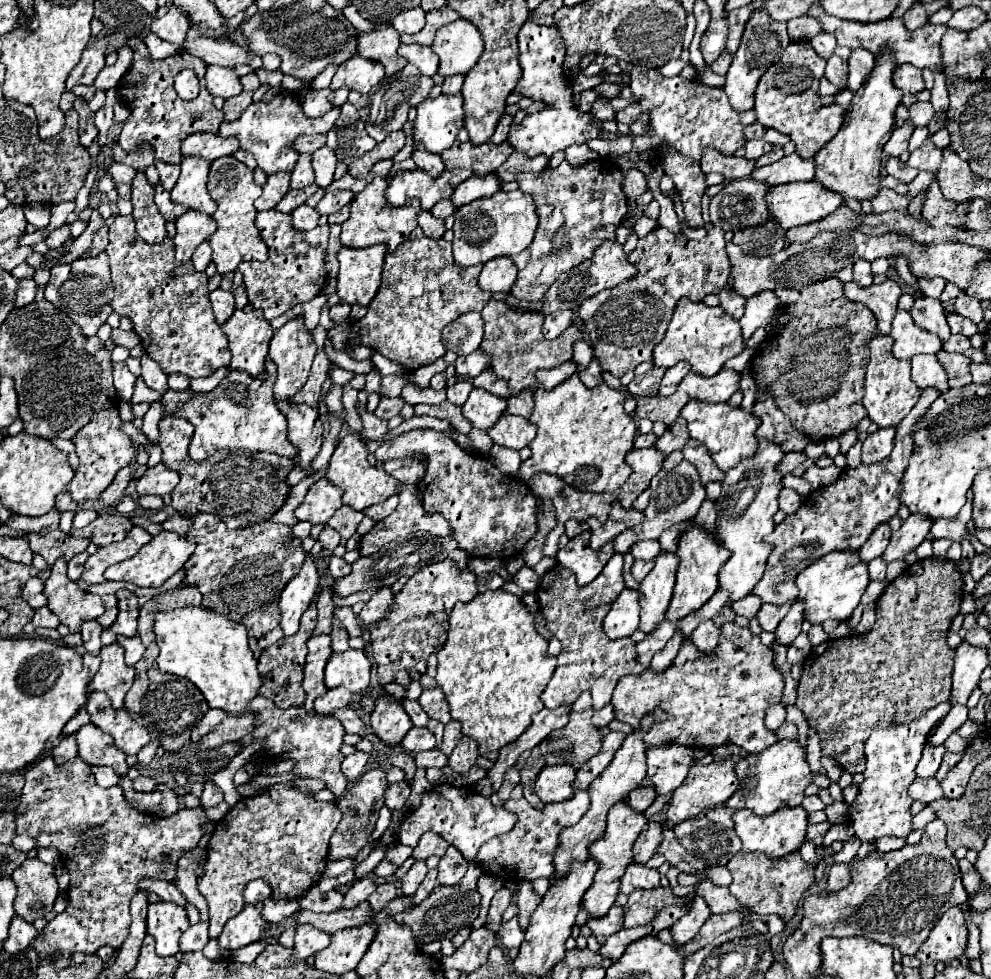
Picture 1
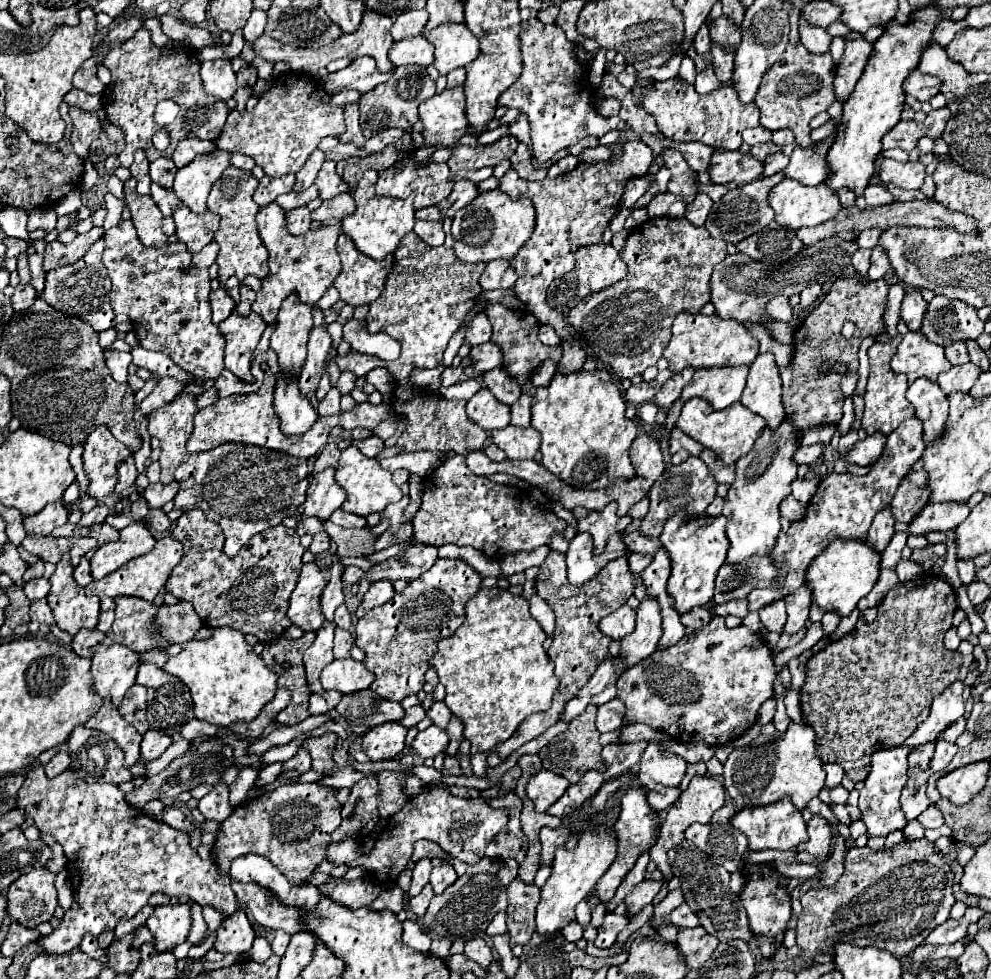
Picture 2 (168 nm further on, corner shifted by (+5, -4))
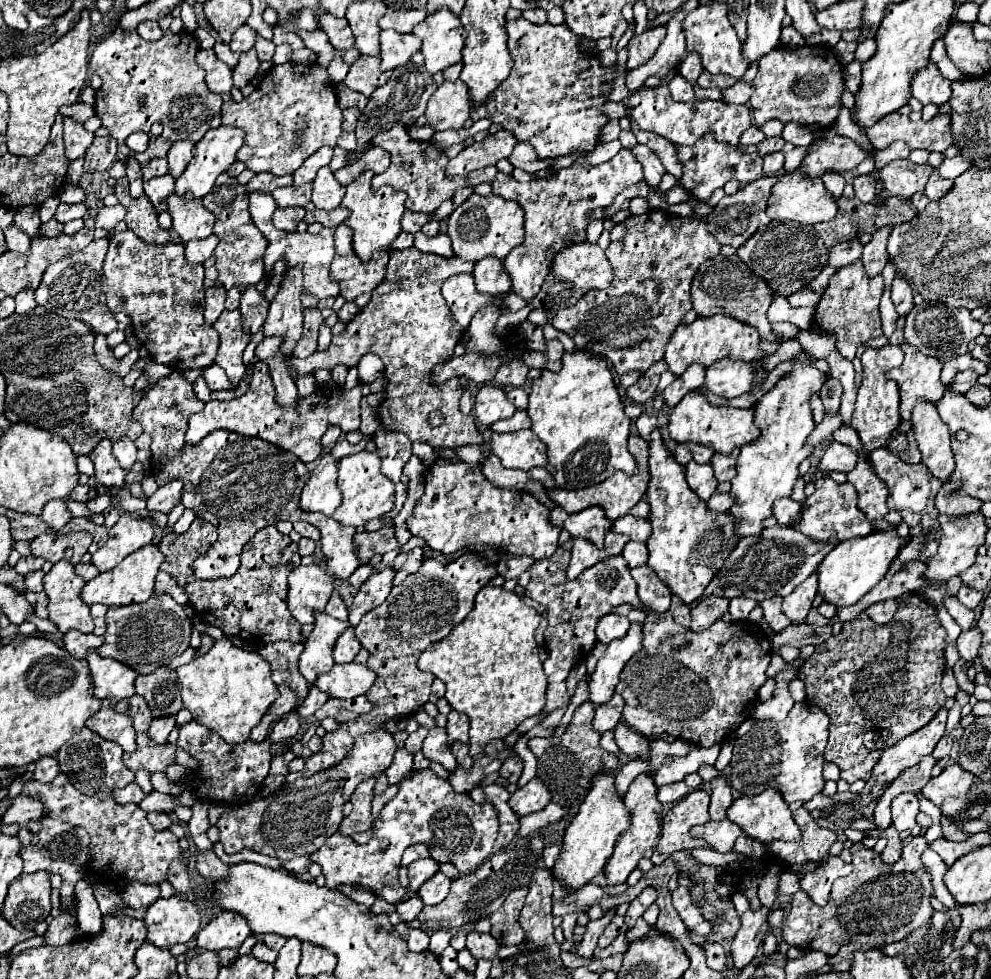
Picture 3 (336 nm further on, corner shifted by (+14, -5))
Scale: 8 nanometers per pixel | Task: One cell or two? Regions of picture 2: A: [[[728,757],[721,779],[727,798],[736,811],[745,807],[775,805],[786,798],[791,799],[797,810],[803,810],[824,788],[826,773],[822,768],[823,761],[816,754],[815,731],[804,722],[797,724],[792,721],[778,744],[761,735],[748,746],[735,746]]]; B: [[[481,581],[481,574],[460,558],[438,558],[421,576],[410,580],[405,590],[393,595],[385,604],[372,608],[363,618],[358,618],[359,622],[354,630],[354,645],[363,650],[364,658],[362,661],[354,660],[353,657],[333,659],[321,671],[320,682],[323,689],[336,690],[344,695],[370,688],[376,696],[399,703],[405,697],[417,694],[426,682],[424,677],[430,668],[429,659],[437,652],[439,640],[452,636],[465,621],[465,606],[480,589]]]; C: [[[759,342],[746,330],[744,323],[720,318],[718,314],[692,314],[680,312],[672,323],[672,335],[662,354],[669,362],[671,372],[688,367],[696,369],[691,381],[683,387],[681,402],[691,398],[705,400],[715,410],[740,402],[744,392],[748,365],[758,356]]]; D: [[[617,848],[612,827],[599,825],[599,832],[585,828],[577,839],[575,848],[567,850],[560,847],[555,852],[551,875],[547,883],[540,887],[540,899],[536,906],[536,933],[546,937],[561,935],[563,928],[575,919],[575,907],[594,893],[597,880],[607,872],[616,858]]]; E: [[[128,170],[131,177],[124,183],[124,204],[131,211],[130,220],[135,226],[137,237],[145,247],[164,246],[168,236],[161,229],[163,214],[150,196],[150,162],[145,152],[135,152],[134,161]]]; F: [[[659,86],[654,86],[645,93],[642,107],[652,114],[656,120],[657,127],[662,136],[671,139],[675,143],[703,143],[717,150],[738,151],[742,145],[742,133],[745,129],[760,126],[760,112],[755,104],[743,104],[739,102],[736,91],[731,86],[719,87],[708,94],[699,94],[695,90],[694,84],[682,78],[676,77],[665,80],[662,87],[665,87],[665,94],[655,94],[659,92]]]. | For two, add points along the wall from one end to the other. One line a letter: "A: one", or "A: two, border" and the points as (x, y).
A: one
B: two, border (362, 661), (374, 675), (369, 687)
C: two, border (747, 365), (723, 365), (696, 369)
D: one
E: two, border (131, 177), (136, 182), (135, 188), (140, 193), (149, 195)
F: one

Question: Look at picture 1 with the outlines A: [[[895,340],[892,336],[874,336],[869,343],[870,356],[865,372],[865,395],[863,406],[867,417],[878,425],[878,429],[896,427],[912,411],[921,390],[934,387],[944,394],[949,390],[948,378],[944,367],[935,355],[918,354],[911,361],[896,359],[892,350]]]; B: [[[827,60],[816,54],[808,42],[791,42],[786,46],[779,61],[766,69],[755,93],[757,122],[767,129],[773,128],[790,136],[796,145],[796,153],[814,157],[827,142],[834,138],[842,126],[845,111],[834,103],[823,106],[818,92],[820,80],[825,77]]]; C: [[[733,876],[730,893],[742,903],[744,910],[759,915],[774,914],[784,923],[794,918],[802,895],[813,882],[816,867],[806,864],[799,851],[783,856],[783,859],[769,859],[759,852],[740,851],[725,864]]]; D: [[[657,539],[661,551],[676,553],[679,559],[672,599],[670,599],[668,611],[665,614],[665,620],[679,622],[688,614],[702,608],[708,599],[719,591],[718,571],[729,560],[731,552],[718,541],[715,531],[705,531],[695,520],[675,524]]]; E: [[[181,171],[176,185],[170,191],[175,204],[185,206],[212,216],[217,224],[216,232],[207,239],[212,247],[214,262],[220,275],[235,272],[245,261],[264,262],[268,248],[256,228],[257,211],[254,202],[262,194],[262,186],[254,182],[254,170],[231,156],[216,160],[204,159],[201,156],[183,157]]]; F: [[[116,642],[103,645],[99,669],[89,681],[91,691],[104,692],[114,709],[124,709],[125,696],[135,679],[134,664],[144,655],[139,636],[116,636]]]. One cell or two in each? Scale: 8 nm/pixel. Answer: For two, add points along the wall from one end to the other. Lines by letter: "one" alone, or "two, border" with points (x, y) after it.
A: two, border (911, 361), (910, 377), (920, 391)
B: one
C: one
D: two, border (690, 522), (681, 531), (675, 552)
E: two, border (213, 161), (209, 165), (206, 183), (209, 196), (216, 205), (214, 211), (210, 214)
F: two, border (116, 642), (124, 651), (123, 659), (132, 666)

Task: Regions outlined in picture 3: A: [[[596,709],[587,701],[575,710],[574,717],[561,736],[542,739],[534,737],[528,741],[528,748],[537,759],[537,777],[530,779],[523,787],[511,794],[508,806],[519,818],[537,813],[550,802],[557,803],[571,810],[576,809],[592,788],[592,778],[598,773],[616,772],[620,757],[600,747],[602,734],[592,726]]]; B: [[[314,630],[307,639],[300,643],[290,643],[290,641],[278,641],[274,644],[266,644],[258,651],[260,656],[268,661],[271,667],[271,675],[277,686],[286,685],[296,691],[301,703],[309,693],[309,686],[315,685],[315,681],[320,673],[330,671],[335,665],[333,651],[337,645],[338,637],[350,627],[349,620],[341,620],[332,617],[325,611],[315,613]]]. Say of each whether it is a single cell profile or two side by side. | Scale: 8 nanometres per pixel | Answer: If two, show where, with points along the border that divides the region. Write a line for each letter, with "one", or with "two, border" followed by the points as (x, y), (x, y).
A: two, border (536, 777), (549, 791), (551, 801)
B: two, border (303, 642), (304, 647), (299, 655), (298, 669), (309, 685)

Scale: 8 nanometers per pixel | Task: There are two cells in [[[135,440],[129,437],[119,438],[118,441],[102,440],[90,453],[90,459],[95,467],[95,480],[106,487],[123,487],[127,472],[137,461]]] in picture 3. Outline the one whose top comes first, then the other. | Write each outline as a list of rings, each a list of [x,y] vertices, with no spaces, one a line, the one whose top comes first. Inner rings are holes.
[[[122,437],[113,442],[113,454],[117,457],[120,466],[127,472],[132,470],[132,466],[137,461],[137,447],[134,445],[134,441],[129,437]]]
[[[100,441],[89,457],[95,467],[94,476],[97,482],[106,487],[124,486],[127,470],[120,466],[117,457],[113,454],[113,441]]]

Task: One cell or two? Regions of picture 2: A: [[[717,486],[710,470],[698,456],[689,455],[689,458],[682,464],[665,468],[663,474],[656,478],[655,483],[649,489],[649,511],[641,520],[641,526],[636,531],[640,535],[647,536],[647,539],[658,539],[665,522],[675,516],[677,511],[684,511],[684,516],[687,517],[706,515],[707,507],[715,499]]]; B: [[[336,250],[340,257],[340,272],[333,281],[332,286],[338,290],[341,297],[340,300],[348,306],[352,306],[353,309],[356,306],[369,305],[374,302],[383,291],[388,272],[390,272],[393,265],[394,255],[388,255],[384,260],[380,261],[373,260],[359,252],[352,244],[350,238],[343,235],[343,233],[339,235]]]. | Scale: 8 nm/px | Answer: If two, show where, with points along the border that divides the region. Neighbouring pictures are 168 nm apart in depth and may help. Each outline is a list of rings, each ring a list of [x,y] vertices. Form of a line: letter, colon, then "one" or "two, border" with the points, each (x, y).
A: one
B: one

